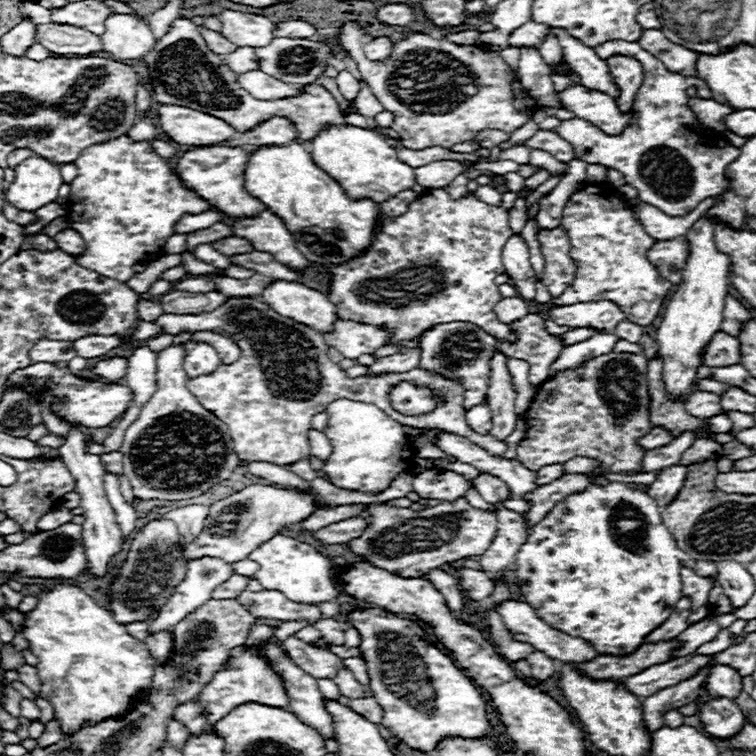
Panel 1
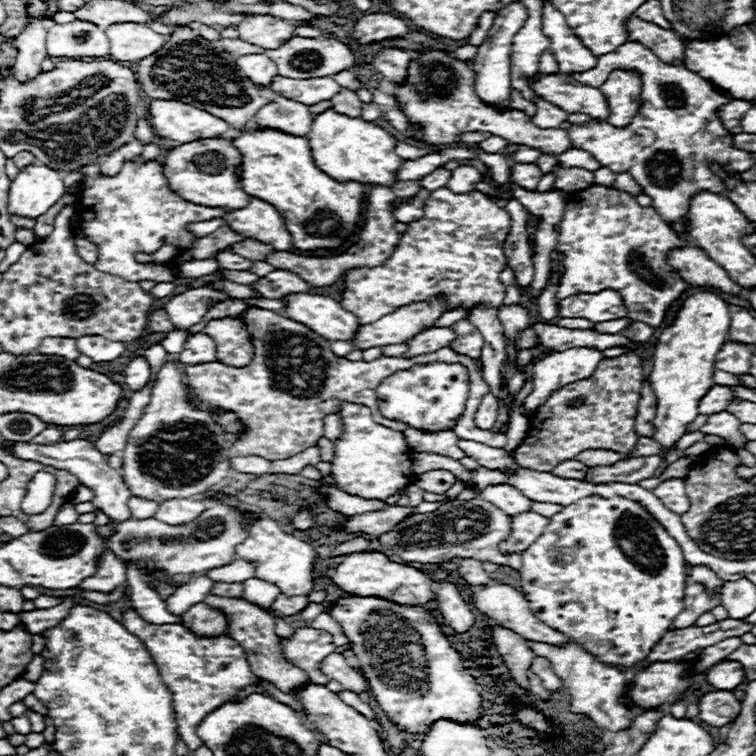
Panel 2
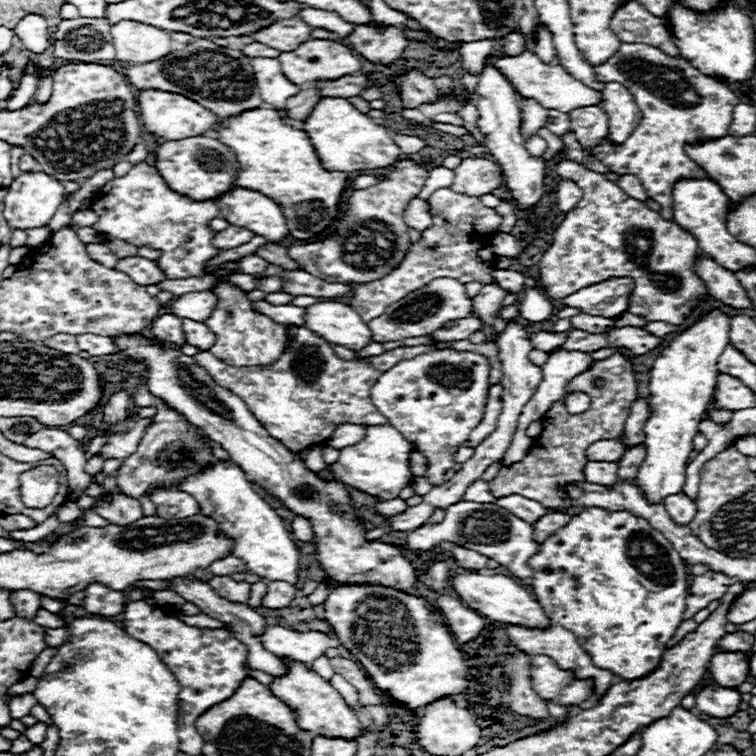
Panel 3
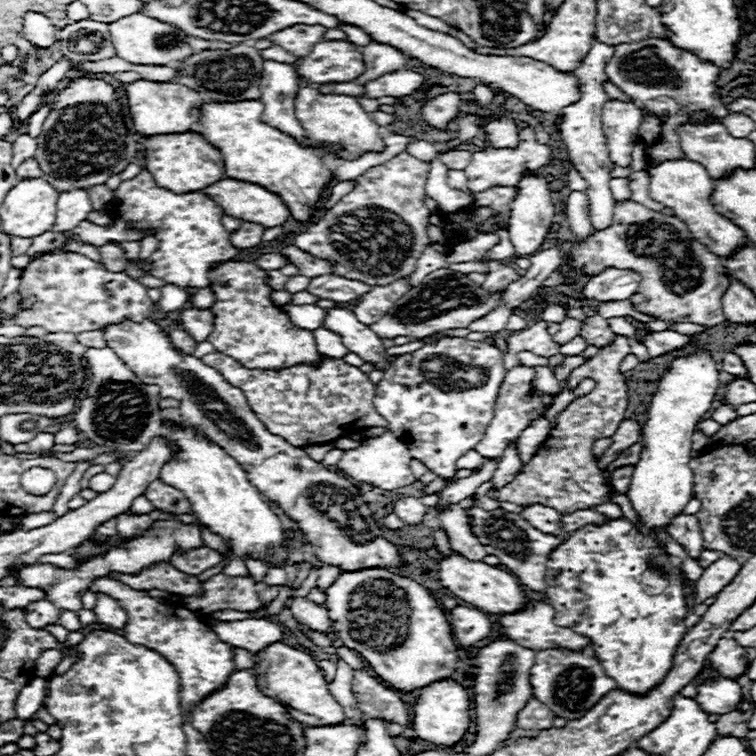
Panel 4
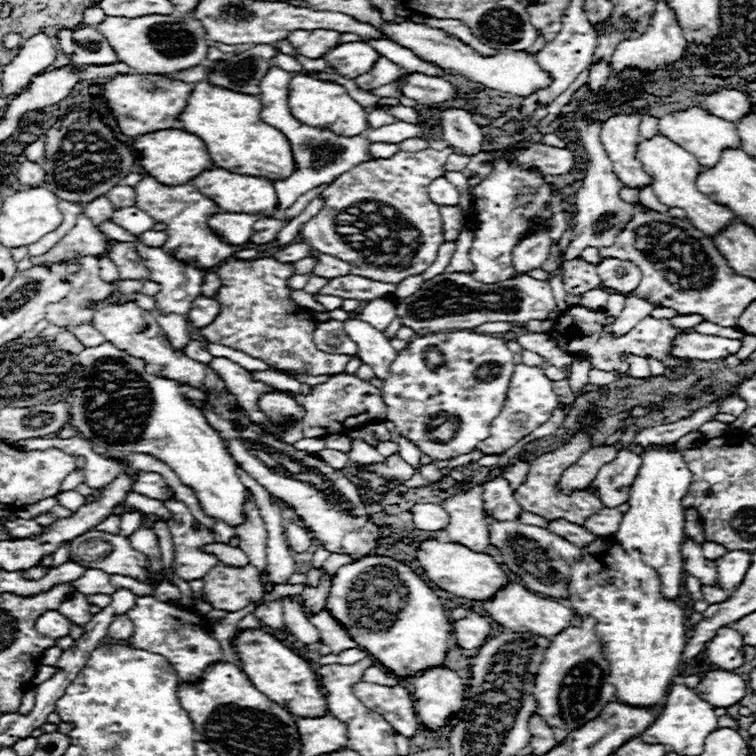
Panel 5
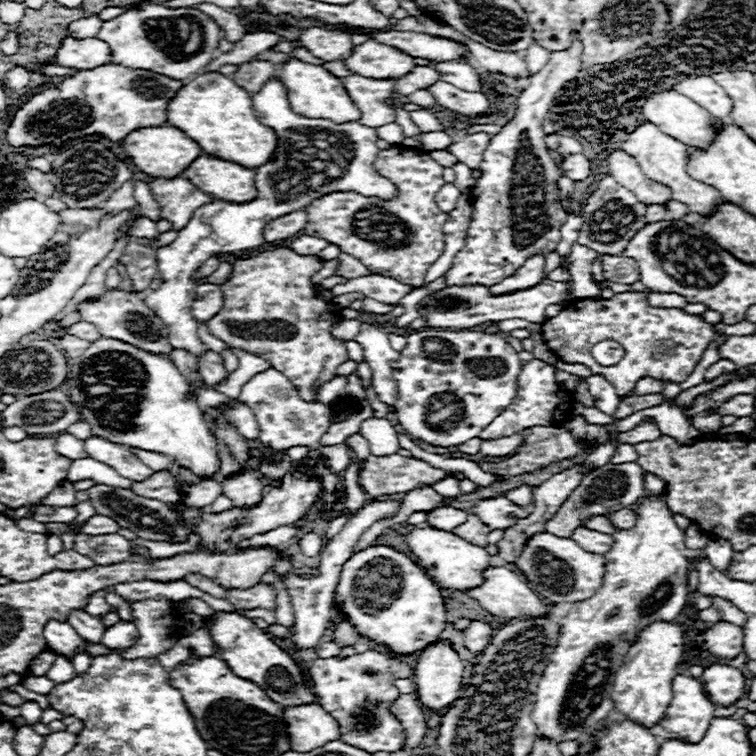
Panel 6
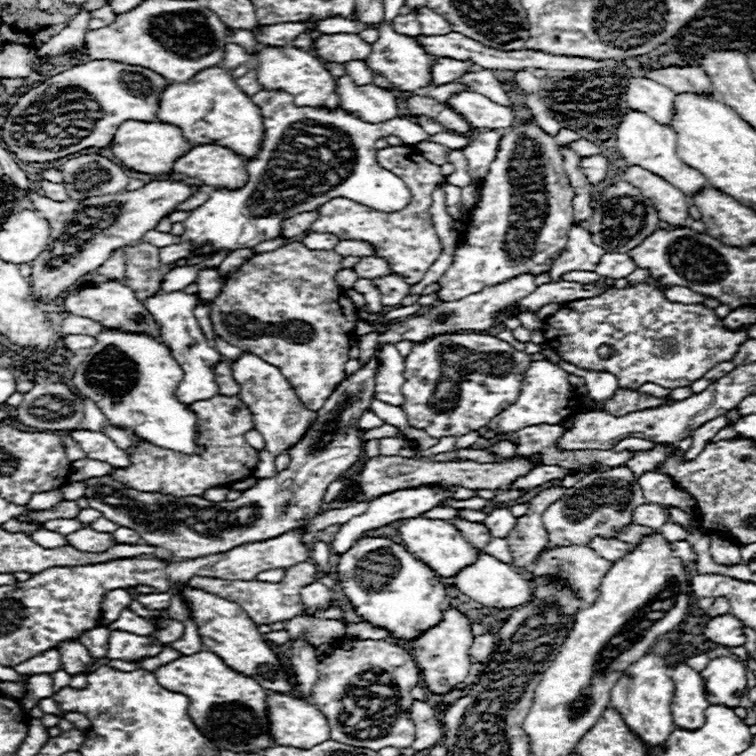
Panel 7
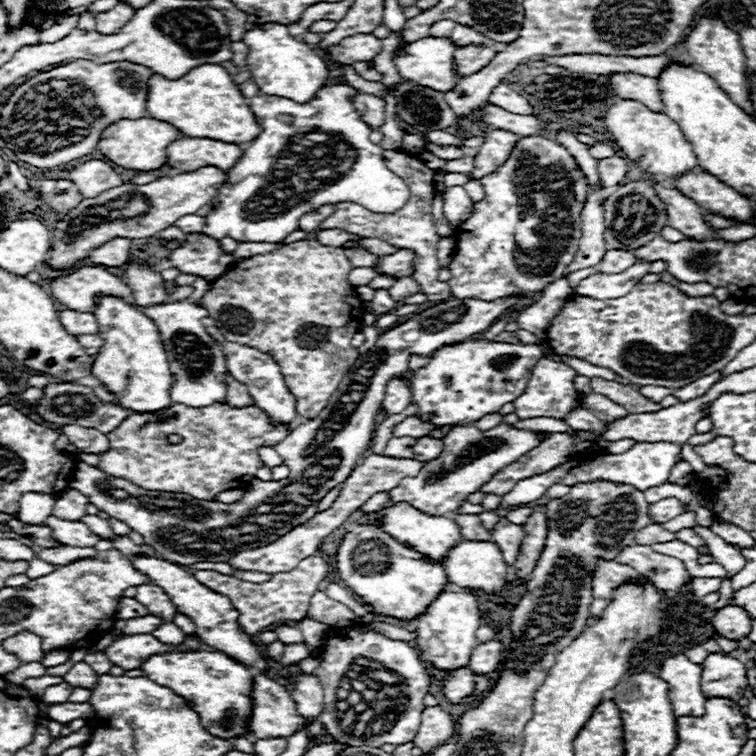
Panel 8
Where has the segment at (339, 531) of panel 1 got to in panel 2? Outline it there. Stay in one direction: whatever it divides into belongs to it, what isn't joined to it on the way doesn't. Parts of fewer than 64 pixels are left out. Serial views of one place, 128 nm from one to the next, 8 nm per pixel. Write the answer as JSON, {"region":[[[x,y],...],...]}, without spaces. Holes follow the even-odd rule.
{"region":[[[390,506],[388,510],[372,512],[372,514],[358,514],[352,516],[344,528],[348,532],[364,532],[364,534],[386,534],[394,530],[392,526],[400,524],[404,518],[416,514],[416,506]]]}

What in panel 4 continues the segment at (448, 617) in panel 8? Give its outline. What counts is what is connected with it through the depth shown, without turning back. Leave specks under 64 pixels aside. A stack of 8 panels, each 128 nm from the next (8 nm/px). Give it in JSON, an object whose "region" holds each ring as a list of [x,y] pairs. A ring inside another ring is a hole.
{"region":[[[452,678],[436,680],[418,690],[418,700],[414,706],[414,730],[422,740],[428,740],[438,746],[454,746],[470,724],[468,710],[470,710],[470,700],[464,686],[460,686]]]}

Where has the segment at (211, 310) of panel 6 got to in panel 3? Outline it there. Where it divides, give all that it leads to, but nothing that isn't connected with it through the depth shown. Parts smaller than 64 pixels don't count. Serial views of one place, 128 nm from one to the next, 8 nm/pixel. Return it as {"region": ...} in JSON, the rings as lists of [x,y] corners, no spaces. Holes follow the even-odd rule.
{"region":[[[182,318],[182,330],[186,334],[186,342],[190,346],[200,348],[200,350],[210,350],[210,346],[216,340],[214,332],[204,322],[196,322],[196,320],[190,320],[190,318]]]}

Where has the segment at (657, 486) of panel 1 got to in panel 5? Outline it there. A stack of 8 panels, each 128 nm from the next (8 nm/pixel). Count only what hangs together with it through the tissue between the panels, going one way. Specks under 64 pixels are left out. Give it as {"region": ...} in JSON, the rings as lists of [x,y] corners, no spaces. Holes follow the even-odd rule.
{"region":[[[684,540],[682,544],[682,554],[684,554],[684,568],[686,574],[696,576],[704,586],[714,586],[718,588],[718,574],[716,574],[716,564],[702,554],[702,546],[696,546],[690,540]]]}

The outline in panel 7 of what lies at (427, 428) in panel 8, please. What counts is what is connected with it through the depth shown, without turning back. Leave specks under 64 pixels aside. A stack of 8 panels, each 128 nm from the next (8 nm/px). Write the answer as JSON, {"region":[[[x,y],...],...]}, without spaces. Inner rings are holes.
{"region":[[[382,424],[378,428],[372,428],[372,430],[366,430],[364,434],[364,440],[370,440],[370,438],[386,438],[386,436],[400,436],[400,430],[392,424]]]}

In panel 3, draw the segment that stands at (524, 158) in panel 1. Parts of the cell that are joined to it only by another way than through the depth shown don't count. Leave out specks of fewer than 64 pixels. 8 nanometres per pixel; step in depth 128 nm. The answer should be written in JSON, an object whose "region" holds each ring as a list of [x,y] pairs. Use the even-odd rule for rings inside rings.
{"region":[[[532,136],[530,140],[526,140],[526,150],[532,154],[532,156],[542,156],[546,152],[546,140],[540,138],[540,136]]]}

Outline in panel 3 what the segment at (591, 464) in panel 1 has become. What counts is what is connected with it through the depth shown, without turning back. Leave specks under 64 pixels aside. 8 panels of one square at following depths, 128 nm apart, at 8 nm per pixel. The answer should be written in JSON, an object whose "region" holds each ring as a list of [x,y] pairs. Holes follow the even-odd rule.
{"region":[[[600,440],[594,442],[588,450],[586,450],[586,458],[588,460],[600,460],[600,462],[614,462],[620,460],[624,454],[624,444],[618,440]]]}

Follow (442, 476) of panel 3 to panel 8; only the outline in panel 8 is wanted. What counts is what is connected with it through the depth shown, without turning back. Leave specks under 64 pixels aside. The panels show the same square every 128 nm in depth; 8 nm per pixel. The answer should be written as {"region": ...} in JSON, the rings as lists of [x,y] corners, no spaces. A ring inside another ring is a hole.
{"region":[[[470,340],[444,346],[432,354],[426,368],[412,372],[410,390],[418,402],[420,418],[436,426],[466,426],[486,414],[498,412],[506,402],[514,402],[530,378],[532,366],[544,356],[538,344],[504,344],[492,340]]]}

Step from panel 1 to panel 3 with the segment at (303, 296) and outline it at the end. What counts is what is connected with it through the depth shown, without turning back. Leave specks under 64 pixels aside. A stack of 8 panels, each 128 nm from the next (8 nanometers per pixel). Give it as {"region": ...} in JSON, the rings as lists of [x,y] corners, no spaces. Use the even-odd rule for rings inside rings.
{"region":[[[328,300],[308,306],[306,328],[320,334],[320,338],[324,340],[346,346],[354,352],[360,352],[372,342],[372,332],[368,330],[368,324],[362,322],[354,308],[342,302]]]}

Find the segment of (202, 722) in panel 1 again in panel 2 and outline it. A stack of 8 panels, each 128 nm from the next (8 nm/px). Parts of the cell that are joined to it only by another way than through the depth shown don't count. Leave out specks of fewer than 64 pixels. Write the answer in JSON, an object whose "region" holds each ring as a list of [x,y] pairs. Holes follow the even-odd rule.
{"region":[[[134,608],[122,614],[122,624],[130,634],[138,636],[144,642],[158,666],[164,684],[172,690],[178,734],[188,750],[196,750],[202,746],[202,740],[196,734],[196,726],[206,718],[206,714],[234,698],[246,686],[254,686],[260,682],[260,678],[250,670],[242,646],[226,634],[208,638],[196,636],[182,624],[150,624],[142,620]]]}

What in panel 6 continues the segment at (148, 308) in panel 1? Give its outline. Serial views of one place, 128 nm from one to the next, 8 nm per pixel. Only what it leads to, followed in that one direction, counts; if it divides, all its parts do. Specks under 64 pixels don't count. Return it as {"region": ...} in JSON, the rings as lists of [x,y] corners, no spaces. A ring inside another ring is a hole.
{"region":[[[208,352],[202,358],[198,358],[198,368],[200,368],[200,376],[206,384],[216,386],[218,382],[222,382],[224,378],[228,378],[230,374],[224,368],[224,360],[220,354],[216,352]]]}

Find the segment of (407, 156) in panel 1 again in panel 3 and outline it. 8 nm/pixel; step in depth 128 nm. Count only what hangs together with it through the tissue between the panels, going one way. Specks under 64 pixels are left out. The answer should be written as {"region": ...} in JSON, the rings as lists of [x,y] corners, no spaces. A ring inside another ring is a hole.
{"region":[[[394,134],[392,140],[400,146],[404,154],[416,154],[424,148],[424,140],[418,136],[406,136],[406,134]]]}

